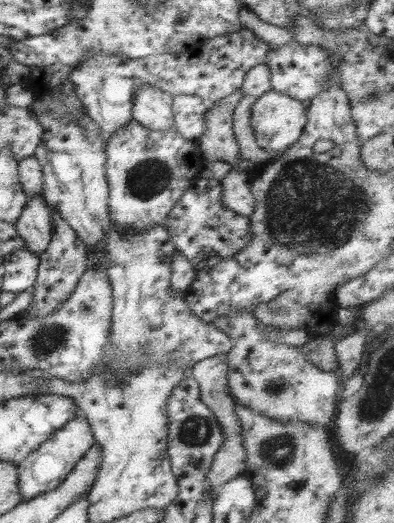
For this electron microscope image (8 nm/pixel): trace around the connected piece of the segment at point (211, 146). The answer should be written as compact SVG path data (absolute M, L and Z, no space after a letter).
M239 88L228 95L220 104L212 103L205 112L205 131L198 139L199 154L207 161L225 161L231 169L245 159L241 158L241 150L235 139L232 128L234 107L243 99L244 91Z

